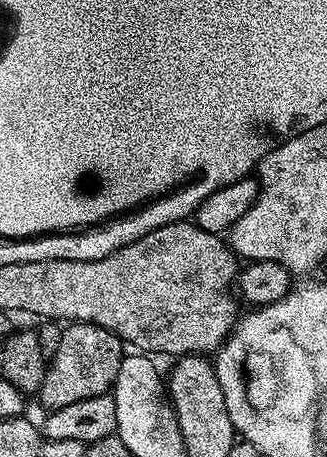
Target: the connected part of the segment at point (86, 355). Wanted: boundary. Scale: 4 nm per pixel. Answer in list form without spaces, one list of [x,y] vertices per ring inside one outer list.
[[[71,322],[63,330],[60,345],[48,361],[40,392],[43,405],[46,409],[55,411],[64,405],[84,401],[88,397],[107,394],[113,388],[116,377],[120,373],[120,361],[123,354],[123,340],[113,335],[108,329],[95,323]]]

